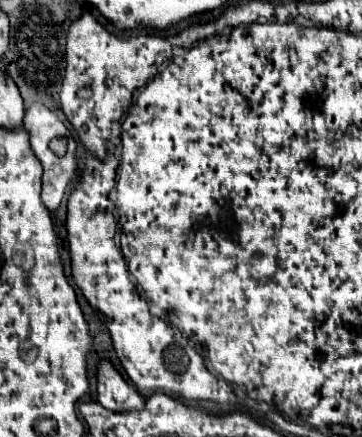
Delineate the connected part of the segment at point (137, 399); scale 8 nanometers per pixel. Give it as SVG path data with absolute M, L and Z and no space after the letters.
M109 361L99 363L97 393L99 393L97 401L109 411L123 413L145 407L143 395L137 393L137 389L133 389Z

